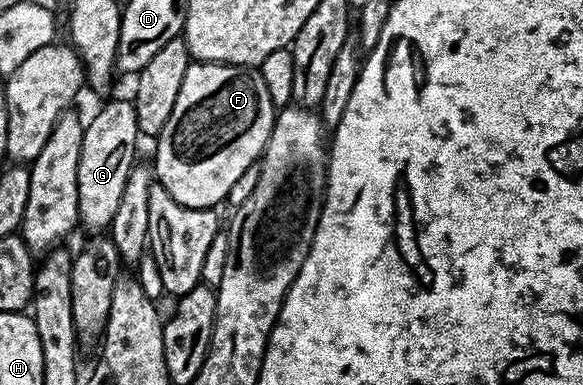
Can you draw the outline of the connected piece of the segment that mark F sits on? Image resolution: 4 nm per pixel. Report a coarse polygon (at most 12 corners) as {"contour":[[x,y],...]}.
{"contour":[[193,61],[155,181],[207,210],[257,165],[277,107],[259,69]]}

